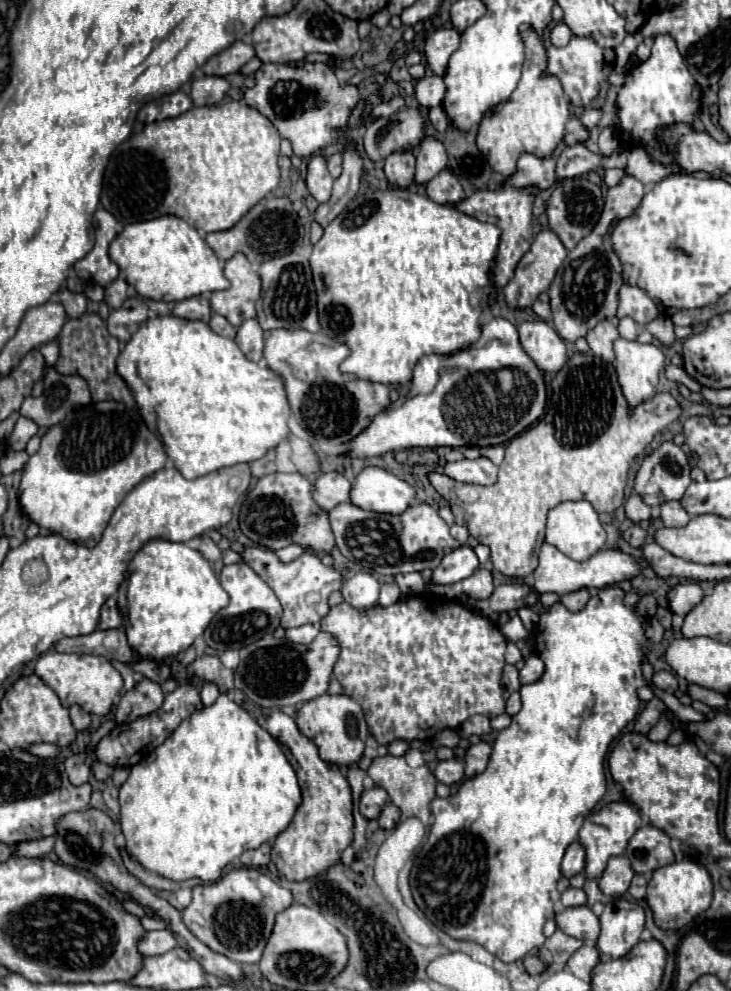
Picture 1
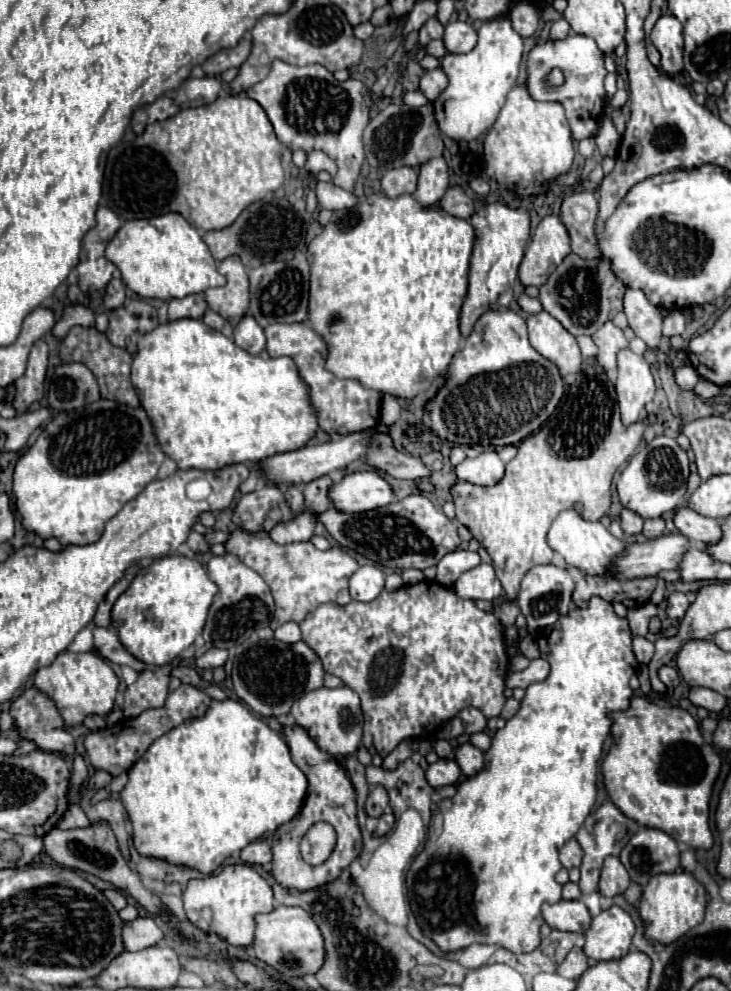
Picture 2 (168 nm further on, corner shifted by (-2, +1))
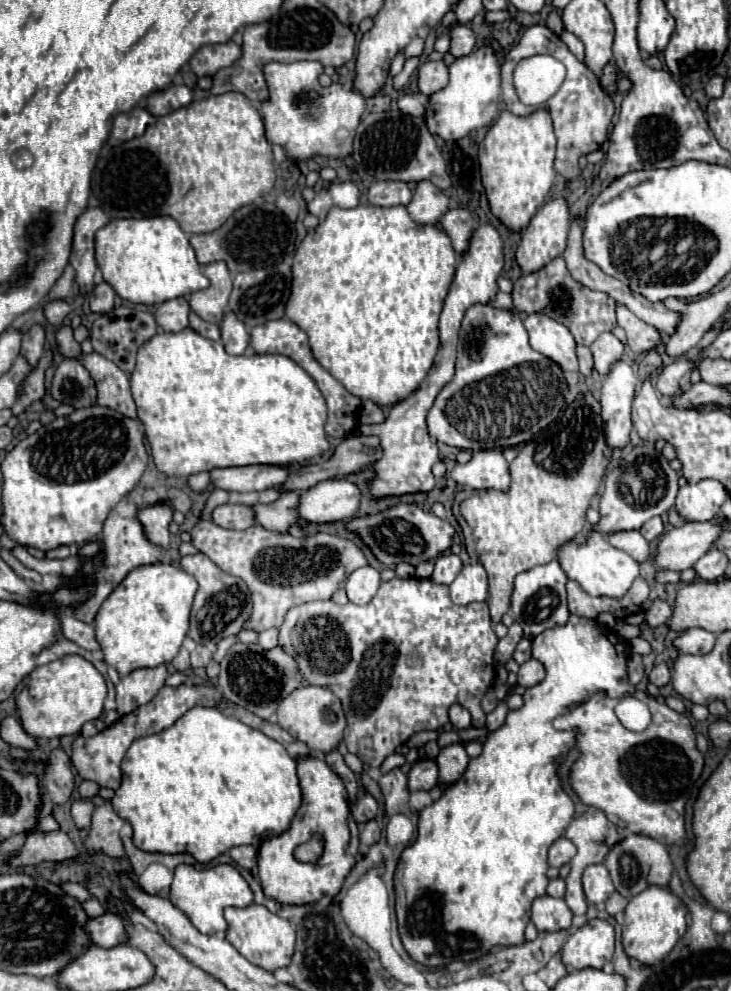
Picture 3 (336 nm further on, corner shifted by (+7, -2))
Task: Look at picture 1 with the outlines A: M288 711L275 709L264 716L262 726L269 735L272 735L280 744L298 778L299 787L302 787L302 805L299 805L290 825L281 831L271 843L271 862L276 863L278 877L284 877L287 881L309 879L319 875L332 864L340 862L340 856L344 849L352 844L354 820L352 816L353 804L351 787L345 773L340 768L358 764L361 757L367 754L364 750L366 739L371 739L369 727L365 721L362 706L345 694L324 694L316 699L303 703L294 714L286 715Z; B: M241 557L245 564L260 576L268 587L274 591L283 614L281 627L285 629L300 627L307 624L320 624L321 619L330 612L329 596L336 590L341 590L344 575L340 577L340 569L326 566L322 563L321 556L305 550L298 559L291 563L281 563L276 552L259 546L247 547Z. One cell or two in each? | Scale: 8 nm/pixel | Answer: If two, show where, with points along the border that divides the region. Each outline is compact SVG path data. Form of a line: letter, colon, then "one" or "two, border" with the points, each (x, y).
A: two, border (294, 714), (297, 728), (314, 743), (318, 754), (324, 760), (335, 764), (339, 768)
B: one

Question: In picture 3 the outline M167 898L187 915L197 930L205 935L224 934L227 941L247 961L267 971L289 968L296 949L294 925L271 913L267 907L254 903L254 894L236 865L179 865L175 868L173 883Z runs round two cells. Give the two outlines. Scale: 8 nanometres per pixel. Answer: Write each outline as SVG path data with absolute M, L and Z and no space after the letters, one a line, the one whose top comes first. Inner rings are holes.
M179 865L175 868L173 883L167 898L187 915L197 930L205 935L226 934L229 925L224 917L228 907L245 908L254 903L254 894L236 865Z
M255 903L245 908L228 907L225 909L224 917L229 925L229 930L225 934L227 941L247 961L270 972L281 967L289 968L296 949L296 930L288 919L279 917L276 913L271 913L267 907Z

